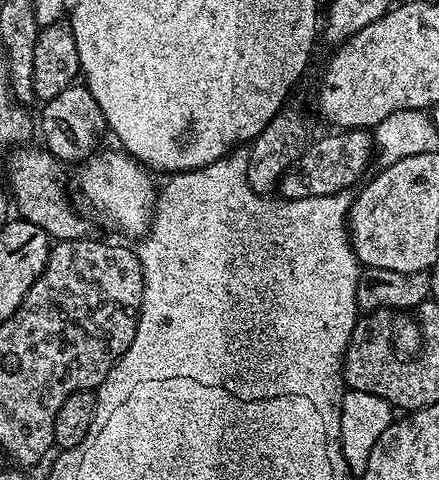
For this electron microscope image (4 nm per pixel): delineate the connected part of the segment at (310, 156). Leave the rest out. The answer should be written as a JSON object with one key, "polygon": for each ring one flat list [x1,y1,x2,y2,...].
{"polygon":[[367,130,330,131,327,137,322,137,319,141,318,138,311,140,300,159,292,163,292,167,288,167,288,171,282,175,277,192,288,200,298,200,310,196,332,196,334,193,353,190,367,176,366,168,375,157,375,141]]}

